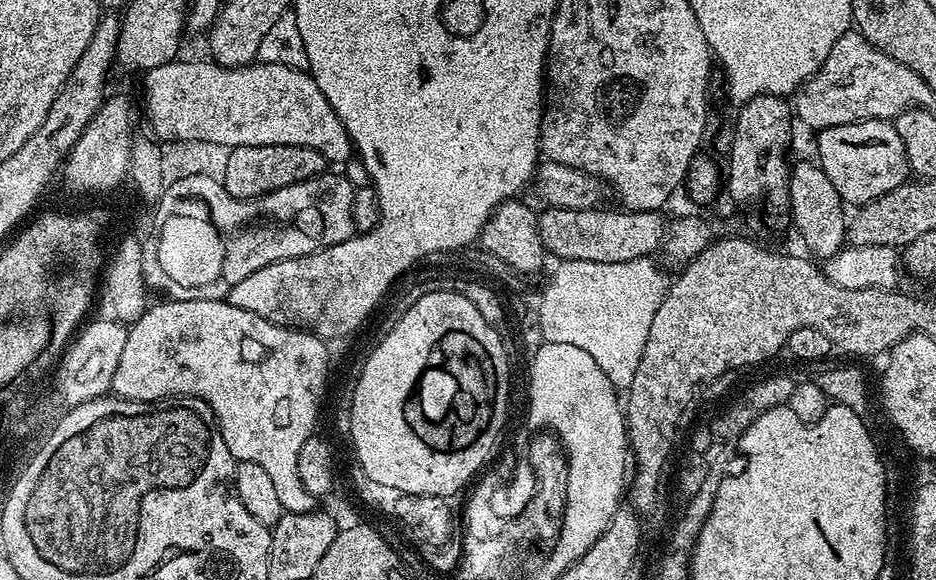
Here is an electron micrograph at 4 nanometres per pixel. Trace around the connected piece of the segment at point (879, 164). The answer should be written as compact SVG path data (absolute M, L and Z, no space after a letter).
M863 120L842 126L830 126L815 133L820 169L830 178L834 190L848 206L868 204L882 194L890 194L910 176L906 146L898 138L895 123L887 120Z

